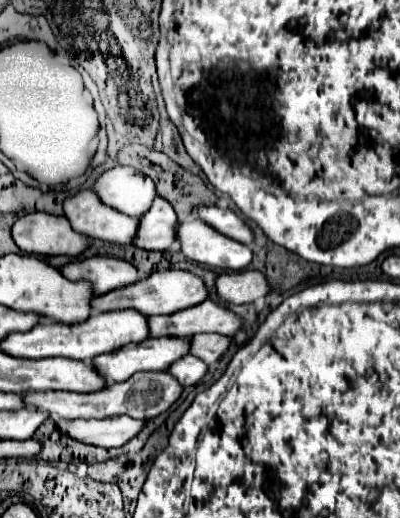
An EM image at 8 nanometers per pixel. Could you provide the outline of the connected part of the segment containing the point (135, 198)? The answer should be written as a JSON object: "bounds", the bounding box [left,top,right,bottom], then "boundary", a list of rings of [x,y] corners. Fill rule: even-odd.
{"bounds":[95,165,157,217],"boundary":[[[125,165],[105,171],[95,183],[95,193],[105,205],[135,217],[141,217],[157,197],[153,179]]]}

